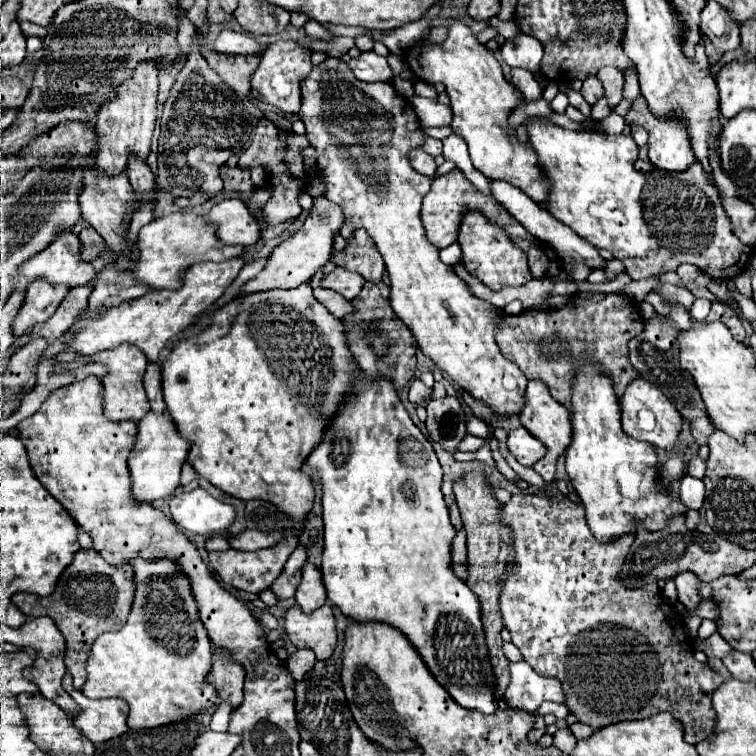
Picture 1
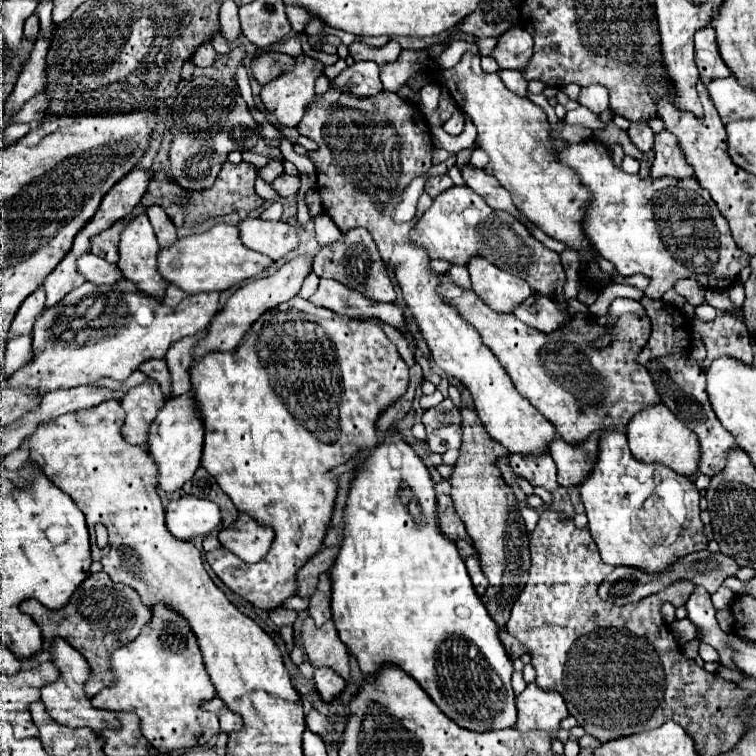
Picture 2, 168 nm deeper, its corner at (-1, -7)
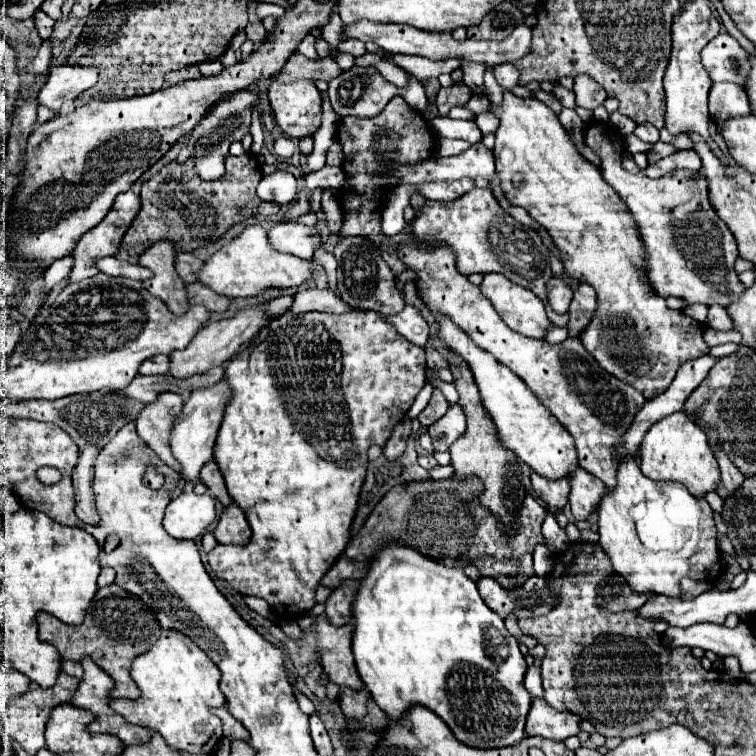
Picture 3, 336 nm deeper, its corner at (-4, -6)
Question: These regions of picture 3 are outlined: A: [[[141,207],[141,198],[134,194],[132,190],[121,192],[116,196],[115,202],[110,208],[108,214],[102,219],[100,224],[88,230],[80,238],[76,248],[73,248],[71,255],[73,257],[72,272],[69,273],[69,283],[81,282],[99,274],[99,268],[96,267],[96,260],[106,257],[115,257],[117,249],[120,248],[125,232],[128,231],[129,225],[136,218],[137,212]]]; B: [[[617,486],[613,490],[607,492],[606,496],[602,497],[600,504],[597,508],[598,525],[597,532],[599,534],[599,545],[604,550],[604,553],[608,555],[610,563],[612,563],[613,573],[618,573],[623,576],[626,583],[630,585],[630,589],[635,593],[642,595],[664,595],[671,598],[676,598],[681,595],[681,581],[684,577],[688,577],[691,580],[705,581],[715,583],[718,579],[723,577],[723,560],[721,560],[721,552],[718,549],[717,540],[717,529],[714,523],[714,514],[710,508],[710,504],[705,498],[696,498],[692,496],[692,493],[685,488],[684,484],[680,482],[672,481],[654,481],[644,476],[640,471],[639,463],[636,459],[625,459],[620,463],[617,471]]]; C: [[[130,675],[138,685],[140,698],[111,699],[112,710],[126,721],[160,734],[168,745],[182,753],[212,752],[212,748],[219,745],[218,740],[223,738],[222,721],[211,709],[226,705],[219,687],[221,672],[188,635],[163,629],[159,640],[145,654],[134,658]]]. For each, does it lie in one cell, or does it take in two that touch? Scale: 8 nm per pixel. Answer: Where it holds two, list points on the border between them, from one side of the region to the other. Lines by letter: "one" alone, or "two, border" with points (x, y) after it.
A: one
B: one
C: one

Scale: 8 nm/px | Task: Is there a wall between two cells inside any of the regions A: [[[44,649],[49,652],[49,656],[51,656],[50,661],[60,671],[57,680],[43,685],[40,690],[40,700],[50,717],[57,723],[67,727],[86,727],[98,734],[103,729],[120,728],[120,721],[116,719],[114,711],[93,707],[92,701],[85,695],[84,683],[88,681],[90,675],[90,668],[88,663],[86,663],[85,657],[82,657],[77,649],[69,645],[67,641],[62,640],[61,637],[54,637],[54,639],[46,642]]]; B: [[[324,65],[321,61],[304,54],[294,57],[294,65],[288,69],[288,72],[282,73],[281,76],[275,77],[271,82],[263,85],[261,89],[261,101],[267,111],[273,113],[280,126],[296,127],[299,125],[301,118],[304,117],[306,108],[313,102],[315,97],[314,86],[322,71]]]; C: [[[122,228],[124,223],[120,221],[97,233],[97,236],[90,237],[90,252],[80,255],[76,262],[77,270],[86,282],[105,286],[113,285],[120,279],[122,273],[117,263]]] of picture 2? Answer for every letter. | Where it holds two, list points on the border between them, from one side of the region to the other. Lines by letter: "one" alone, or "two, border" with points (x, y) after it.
A: one
B: one
C: two, border (90, 252), (103, 258), (116, 264)

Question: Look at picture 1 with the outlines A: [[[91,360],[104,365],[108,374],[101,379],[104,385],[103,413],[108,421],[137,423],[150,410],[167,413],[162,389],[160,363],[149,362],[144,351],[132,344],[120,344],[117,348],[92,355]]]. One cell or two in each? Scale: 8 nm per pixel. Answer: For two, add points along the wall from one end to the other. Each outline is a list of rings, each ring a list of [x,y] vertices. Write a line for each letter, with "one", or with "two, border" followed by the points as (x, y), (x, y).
A: two, border (149, 362), (146, 365), (142, 383), (151, 409)

